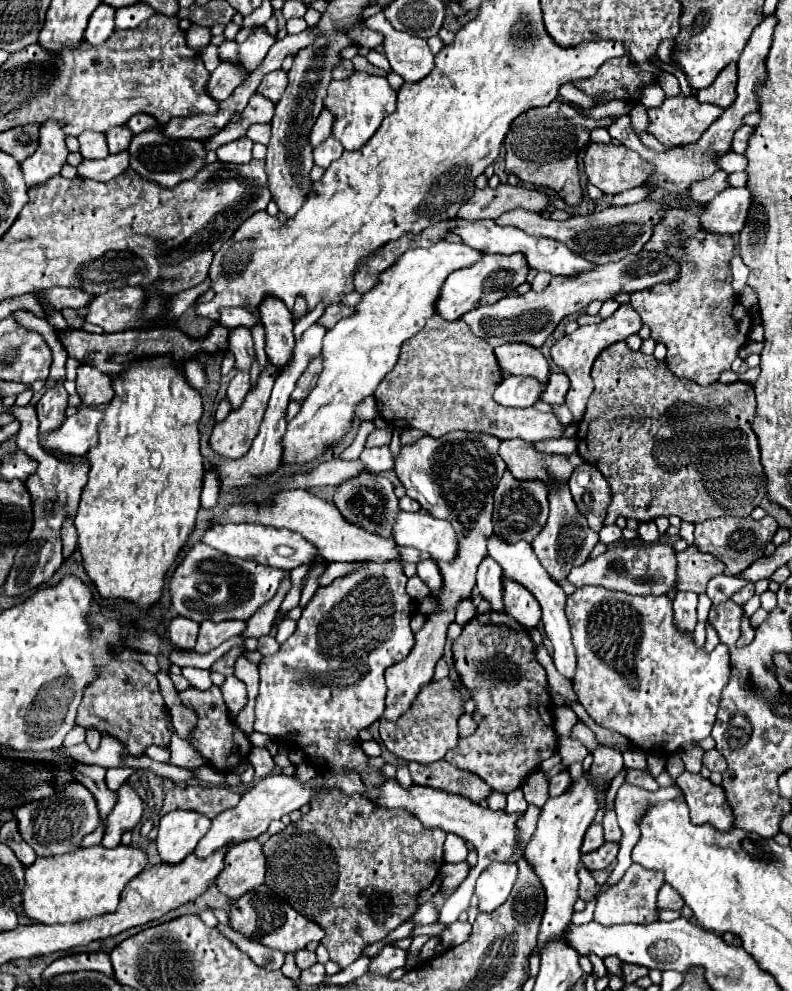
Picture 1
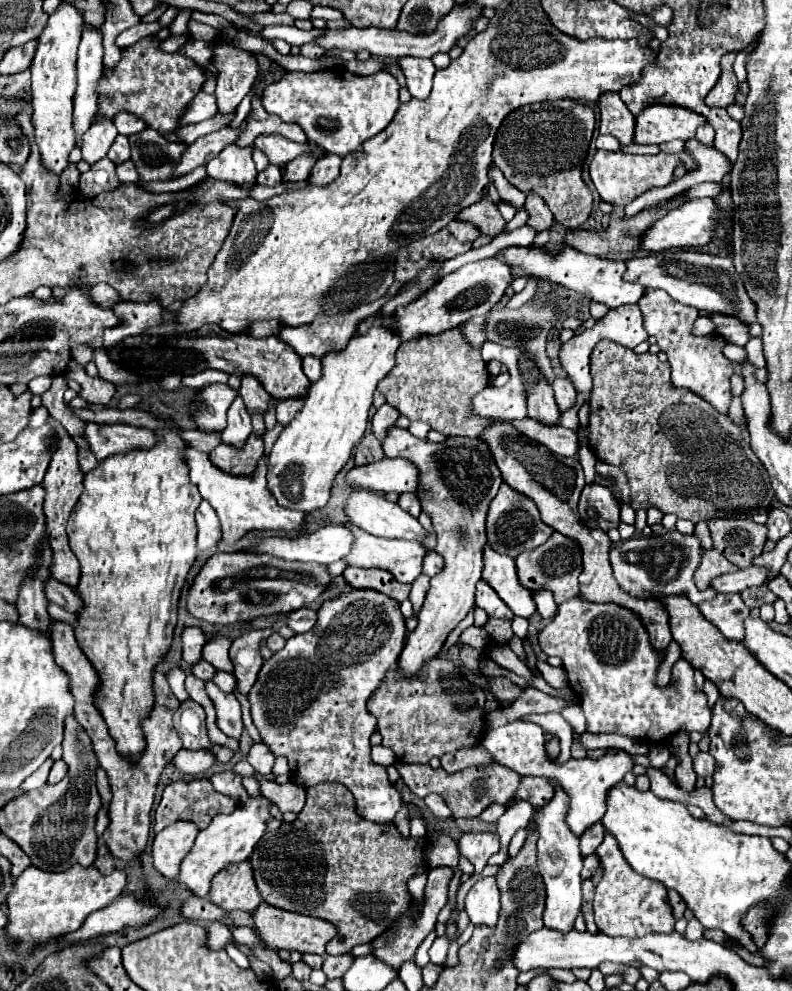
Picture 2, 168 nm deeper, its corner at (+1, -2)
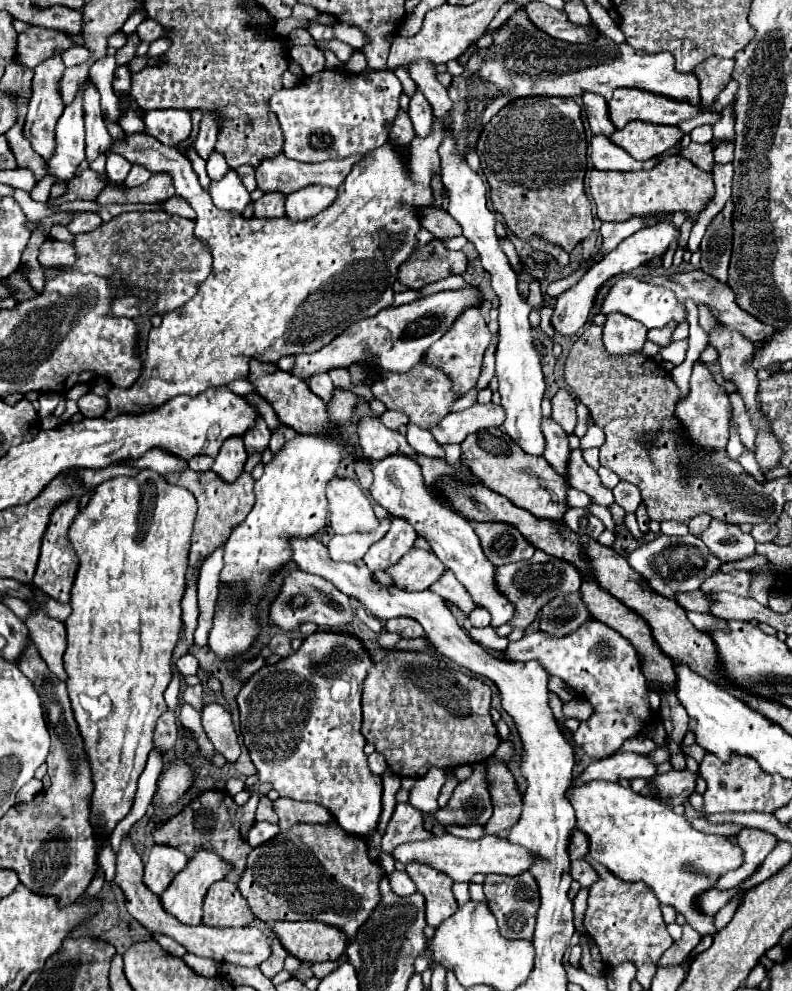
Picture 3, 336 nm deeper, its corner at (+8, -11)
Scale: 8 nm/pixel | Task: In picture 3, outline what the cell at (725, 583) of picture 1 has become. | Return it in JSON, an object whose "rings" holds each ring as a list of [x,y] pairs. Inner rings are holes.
{"rings":[[[691,533],[685,537],[657,535],[653,541],[627,553],[627,563],[649,583],[649,587],[655,593],[659,593],[667,599],[675,599],[675,595],[679,595],[679,593],[699,589],[699,585],[709,575],[713,575],[721,565],[721,561],[715,555],[711,555],[711,551],[705,547],[705,543]]]}

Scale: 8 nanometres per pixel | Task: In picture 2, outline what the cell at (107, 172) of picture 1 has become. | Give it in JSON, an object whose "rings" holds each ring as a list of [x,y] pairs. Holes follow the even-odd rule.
{"rings":[[[132,160],[120,164],[120,166],[116,168],[116,172],[118,172],[118,178],[120,178],[122,182],[138,182],[138,172],[136,172],[136,166],[134,166]]]}

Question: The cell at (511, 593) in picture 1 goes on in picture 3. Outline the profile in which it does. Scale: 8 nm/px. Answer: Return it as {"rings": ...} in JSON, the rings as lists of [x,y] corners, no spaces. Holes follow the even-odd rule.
{"rings":[[[391,455],[383,461],[375,463],[375,481],[369,487],[369,495],[375,503],[385,507],[393,517],[407,519],[415,531],[425,537],[431,545],[431,551],[439,557],[439,561],[455,573],[459,583],[467,587],[467,591],[473,595],[475,603],[485,607],[493,621],[491,625],[503,625],[515,615],[515,607],[511,607],[511,601],[495,587],[495,565],[485,557],[479,545],[479,537],[475,535],[469,521],[465,521],[459,513],[445,507],[439,499],[435,499],[423,485],[423,475],[419,465],[413,459],[407,459],[403,455]]]}

